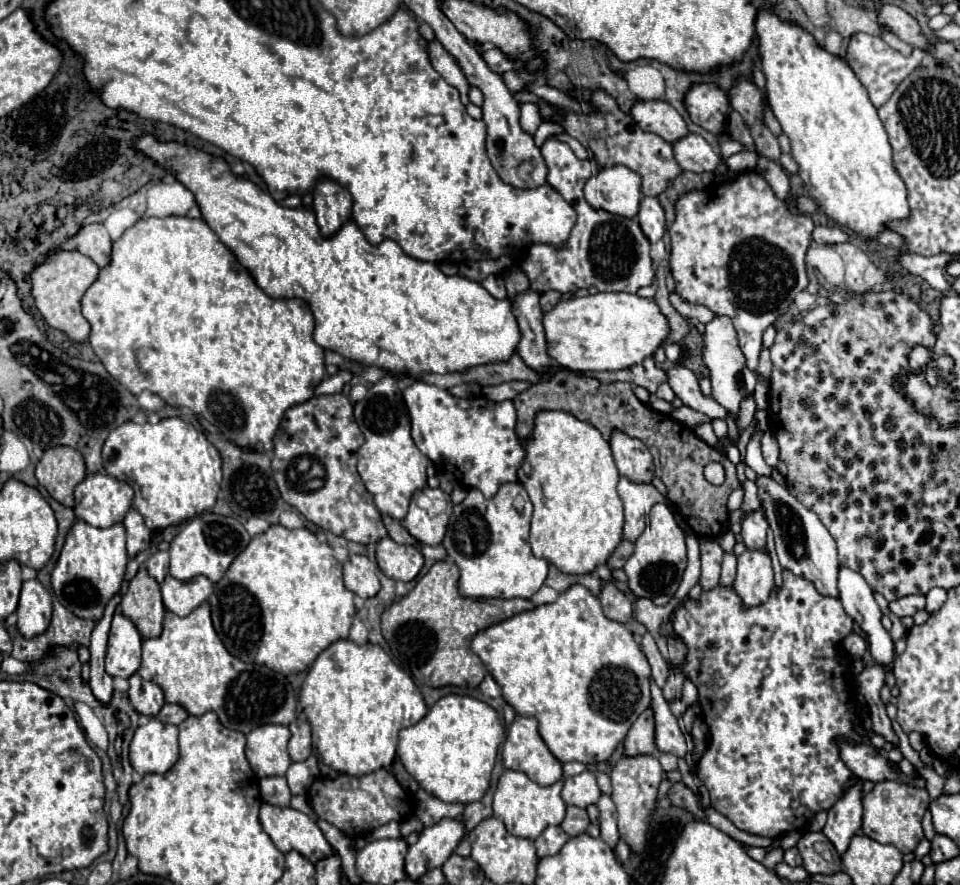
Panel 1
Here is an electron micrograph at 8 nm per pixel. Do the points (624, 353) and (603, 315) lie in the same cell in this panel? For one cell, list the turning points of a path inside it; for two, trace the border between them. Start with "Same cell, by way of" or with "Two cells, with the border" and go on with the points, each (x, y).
Same cell, by way of (603, 338)

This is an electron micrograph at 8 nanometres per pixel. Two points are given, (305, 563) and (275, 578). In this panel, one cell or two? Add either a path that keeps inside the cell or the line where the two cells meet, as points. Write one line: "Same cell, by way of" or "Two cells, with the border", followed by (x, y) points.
Same cell, by way of (306, 570)

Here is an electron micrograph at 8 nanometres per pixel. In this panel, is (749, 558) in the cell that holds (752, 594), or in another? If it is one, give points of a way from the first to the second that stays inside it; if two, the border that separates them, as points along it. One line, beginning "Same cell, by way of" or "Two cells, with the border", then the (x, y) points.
Same cell, by way of (750, 576)

